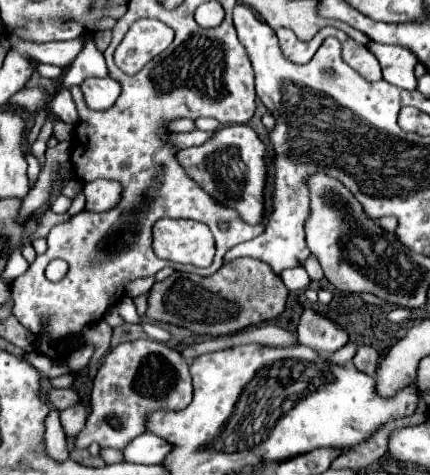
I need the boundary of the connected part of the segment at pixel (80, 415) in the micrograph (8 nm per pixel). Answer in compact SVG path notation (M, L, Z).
M78 403L78 405L72 407L72 409L62 411L62 413L60 413L60 421L62 421L64 433L66 433L68 437L76 437L76 435L82 431L82 427L84 427L86 417L88 417L88 413L86 413L86 409L84 409L82 403Z

